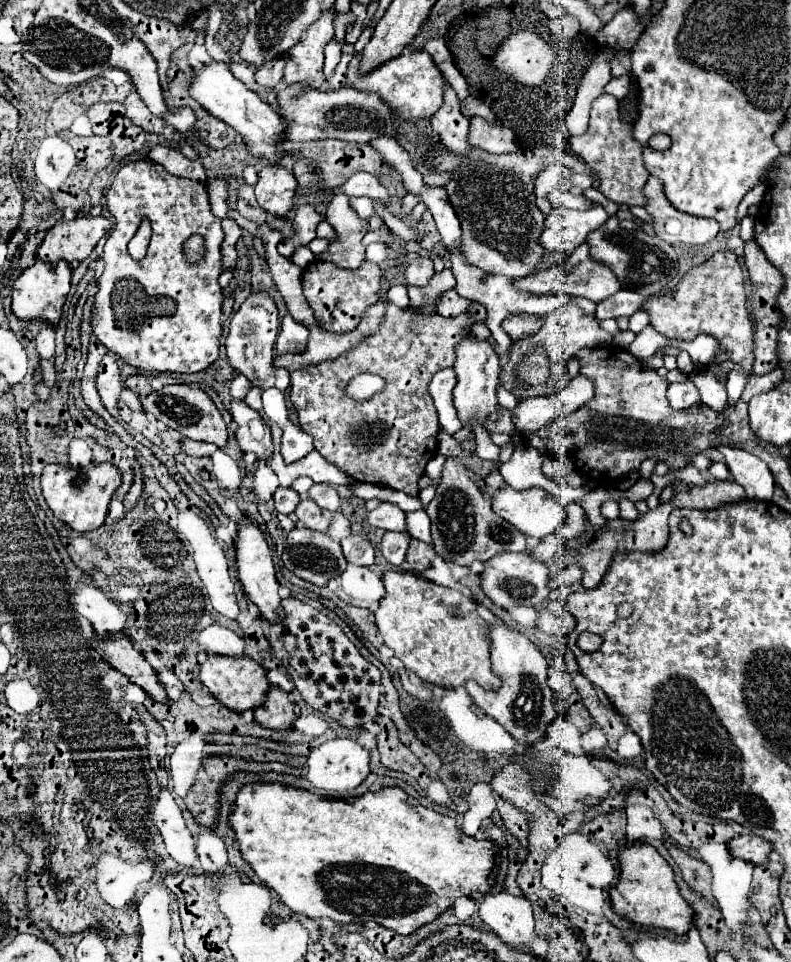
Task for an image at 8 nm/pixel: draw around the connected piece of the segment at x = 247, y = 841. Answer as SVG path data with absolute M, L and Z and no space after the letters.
M254 782L254 784L244 784L234 802L234 810L228 816L228 822L232 830L236 832L236 842L240 844L240 854L242 858L252 866L260 882L268 888L272 888L280 900L294 912L294 914L304 914L308 918L332 918L338 924L348 924L348 922L366 922L374 920L376 924L396 930L398 934L410 934L418 930L418 926L424 926L426 922L432 922L438 914L444 910L452 908L454 900L458 896L470 896L472 892L490 892L492 888L492 868L496 866L494 856L498 854L498 848L490 840L474 840L466 834L462 834L450 816L442 816L430 808L424 808L416 798L408 796L402 788L392 786L392 788L382 788L378 792L364 792L358 798L346 798L346 800L336 800L336 798L320 798L312 794L310 790L288 786L282 782Z

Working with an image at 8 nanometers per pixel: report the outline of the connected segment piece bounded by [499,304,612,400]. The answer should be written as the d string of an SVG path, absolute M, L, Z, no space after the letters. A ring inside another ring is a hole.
M566 304L550 314L546 314L542 318L542 326L540 330L533 336L522 338L518 342L512 342L510 346L510 354L508 357L501 357L501 372L499 374L500 384L504 388L512 388L516 390L516 398L522 398L525 400L529 397L544 396L549 393L549 387L547 384L536 386L534 388L525 389L516 386L514 382L514 372L516 372L516 366L522 358L528 354L528 352L536 346L544 344L546 346L546 352L550 354L550 363L568 362L578 350L582 348L588 348L588 346L602 346L602 344L612 344L612 336L600 328L600 324L596 322L594 316L586 316L578 306L574 304Z

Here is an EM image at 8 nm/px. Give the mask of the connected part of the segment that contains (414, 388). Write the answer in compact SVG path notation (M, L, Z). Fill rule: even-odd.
M388 304L386 322L378 334L360 342L350 354L336 358L334 362L322 362L322 366L310 366L310 370L294 370L290 372L290 400L298 412L298 424L304 432L314 438L314 448L332 464L346 470L354 480L370 482L378 486L388 486L410 496L418 494L418 478L424 474L428 460L436 456L436 434L438 434L438 416L428 394L430 378L442 370L452 368L456 362L456 346L462 342L466 326L470 326L470 314L464 312L454 318L434 316L430 322L422 322L416 326L414 332L408 330L410 326L410 310L402 310L394 304ZM362 372L378 374L386 380L386 390L378 394L378 398L356 402L344 394L346 382Z

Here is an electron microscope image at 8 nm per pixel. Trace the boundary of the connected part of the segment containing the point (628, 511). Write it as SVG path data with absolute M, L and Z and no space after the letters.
M620 500L620 516L622 516L624 520L636 520L640 514L638 514L638 510L636 510L634 502Z

